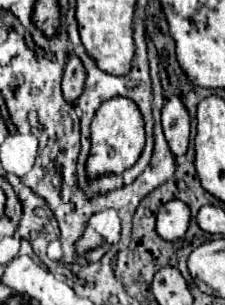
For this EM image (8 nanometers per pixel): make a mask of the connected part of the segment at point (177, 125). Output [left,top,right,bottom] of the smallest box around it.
[162,97,190,157]

